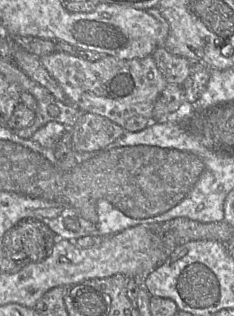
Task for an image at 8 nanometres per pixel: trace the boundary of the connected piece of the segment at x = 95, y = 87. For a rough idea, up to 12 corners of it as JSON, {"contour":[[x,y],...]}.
{"contour":[[150,56],[39,57],[70,103],[126,132],[168,85]]}

